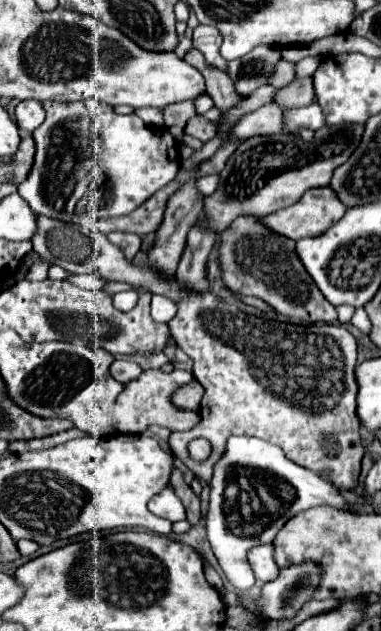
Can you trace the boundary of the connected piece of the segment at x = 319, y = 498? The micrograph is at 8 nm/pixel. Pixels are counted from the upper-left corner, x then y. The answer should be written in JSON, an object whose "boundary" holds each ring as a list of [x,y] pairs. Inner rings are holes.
{"boundary":[[[230,437],[224,457],[214,467],[206,515],[208,541],[226,579],[238,591],[248,591],[256,581],[246,561],[248,549],[254,545],[272,543],[290,517],[318,505],[330,505],[346,511],[352,511],[354,507],[320,475],[286,459],[276,445],[256,437]]]}

